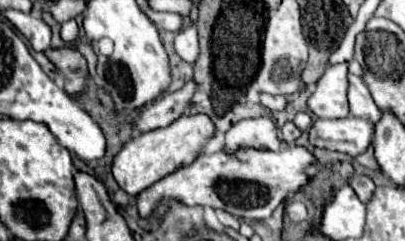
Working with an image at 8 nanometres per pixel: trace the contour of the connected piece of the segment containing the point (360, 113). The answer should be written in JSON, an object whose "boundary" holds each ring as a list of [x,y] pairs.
{"boundary":[[[348,75],[348,81],[350,81],[350,87],[348,87],[348,101],[350,101],[350,111],[352,115],[356,117],[362,117],[362,119],[372,119],[372,121],[378,121],[382,111],[376,107],[374,99],[370,97],[370,91],[366,87],[366,83],[362,81],[362,77],[356,77],[356,75]]]}

